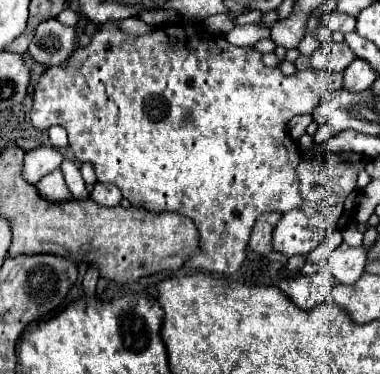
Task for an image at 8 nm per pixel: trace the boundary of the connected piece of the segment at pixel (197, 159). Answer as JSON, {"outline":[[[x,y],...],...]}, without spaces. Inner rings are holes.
{"outline":[[[116,23],[102,25],[102,29],[92,37],[92,43],[88,47],[78,49],[72,55],[72,61],[68,63],[66,69],[56,67],[56,69],[46,69],[36,85],[34,91],[34,107],[32,107],[32,123],[40,131],[48,131],[52,125],[60,125],[68,131],[68,141],[70,149],[74,151],[76,159],[80,163],[92,163],[96,177],[100,183],[114,183],[120,187],[124,199],[132,203],[132,207],[140,209],[150,209],[152,213],[162,213],[162,211],[172,211],[180,213],[184,217],[190,217],[198,229],[198,239],[200,239],[200,249],[192,253],[192,257],[186,261],[186,269],[200,269],[206,273],[218,273],[218,275],[232,275],[240,271],[244,259],[246,259],[246,247],[248,239],[254,227],[254,221],[266,213],[266,211],[280,211],[286,213],[290,209],[296,209],[302,205],[302,195],[300,195],[300,181],[296,175],[296,167],[300,163],[300,149],[296,141],[290,139],[286,133],[286,125],[290,123],[292,117],[296,115],[308,115],[312,109],[318,105],[322,91],[318,89],[316,83],[316,73],[312,69],[306,71],[296,71],[294,75],[286,77],[278,67],[266,67],[262,63],[262,55],[254,49],[248,47],[234,47],[226,39],[214,39],[214,43],[204,37],[196,27],[192,25],[178,25],[178,27],[168,27],[172,29],[170,35],[168,31],[158,31],[154,29],[152,33],[146,33],[142,37],[128,37],[124,31],[118,29]]]}

